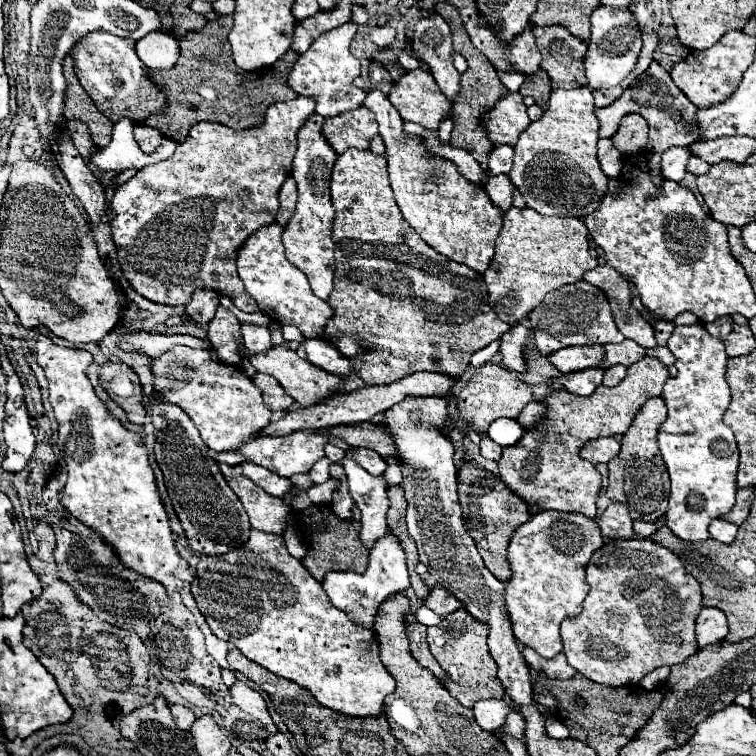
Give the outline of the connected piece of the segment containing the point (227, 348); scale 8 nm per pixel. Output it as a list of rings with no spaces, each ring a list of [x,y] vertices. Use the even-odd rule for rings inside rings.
[[[218,308],[214,320],[208,326],[208,340],[216,348],[216,356],[220,362],[236,366],[240,362],[238,354],[238,338],[240,338],[240,322],[226,308]]]

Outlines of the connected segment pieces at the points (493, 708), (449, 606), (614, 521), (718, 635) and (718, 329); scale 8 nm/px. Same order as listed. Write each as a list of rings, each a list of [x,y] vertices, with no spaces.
[[[478,700],[474,706],[474,718],[482,730],[488,730],[490,734],[496,734],[502,730],[506,716],[512,712],[512,708],[504,700]]]
[[[436,586],[436,588],[430,590],[428,598],[424,600],[424,606],[444,618],[446,614],[456,612],[460,608],[460,602],[448,590],[444,590],[442,586]]]
[[[618,502],[610,504],[608,510],[596,522],[604,538],[610,538],[610,540],[620,540],[620,538],[630,540],[632,538],[632,520],[624,504],[618,504]]]
[[[702,608],[700,616],[696,620],[696,640],[700,644],[698,650],[702,650],[704,646],[708,646],[712,642],[724,640],[726,634],[728,634],[726,616],[716,608]]]
[[[722,316],[722,318],[714,320],[714,322],[704,324],[704,328],[706,328],[708,334],[712,334],[714,338],[724,340],[724,338],[730,334],[730,330],[732,330],[732,318],[730,318],[730,316]]]

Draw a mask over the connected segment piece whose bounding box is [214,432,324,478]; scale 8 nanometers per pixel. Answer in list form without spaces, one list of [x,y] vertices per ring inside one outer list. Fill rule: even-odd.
[[[296,432],[290,436],[276,436],[276,438],[266,438],[258,436],[252,438],[250,442],[244,444],[244,450],[228,450],[224,454],[214,454],[216,462],[226,462],[230,466],[238,466],[242,462],[254,462],[258,466],[264,466],[272,472],[276,472],[282,478],[290,478],[292,474],[302,474],[310,472],[310,468],[324,456],[324,440],[316,432]]]

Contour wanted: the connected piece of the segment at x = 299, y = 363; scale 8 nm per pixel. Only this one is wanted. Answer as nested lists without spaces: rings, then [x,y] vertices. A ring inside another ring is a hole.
[[[274,344],[272,348],[268,348],[266,352],[260,352],[260,354],[250,354],[248,356],[250,364],[256,368],[256,372],[264,372],[264,374],[270,374],[274,376],[280,386],[296,400],[298,406],[306,408],[306,406],[314,406],[316,402],[336,394],[336,388],[340,384],[340,376],[332,376],[324,370],[318,370],[316,366],[312,366],[308,360],[300,358],[296,354],[296,350],[292,350],[288,344]]]

